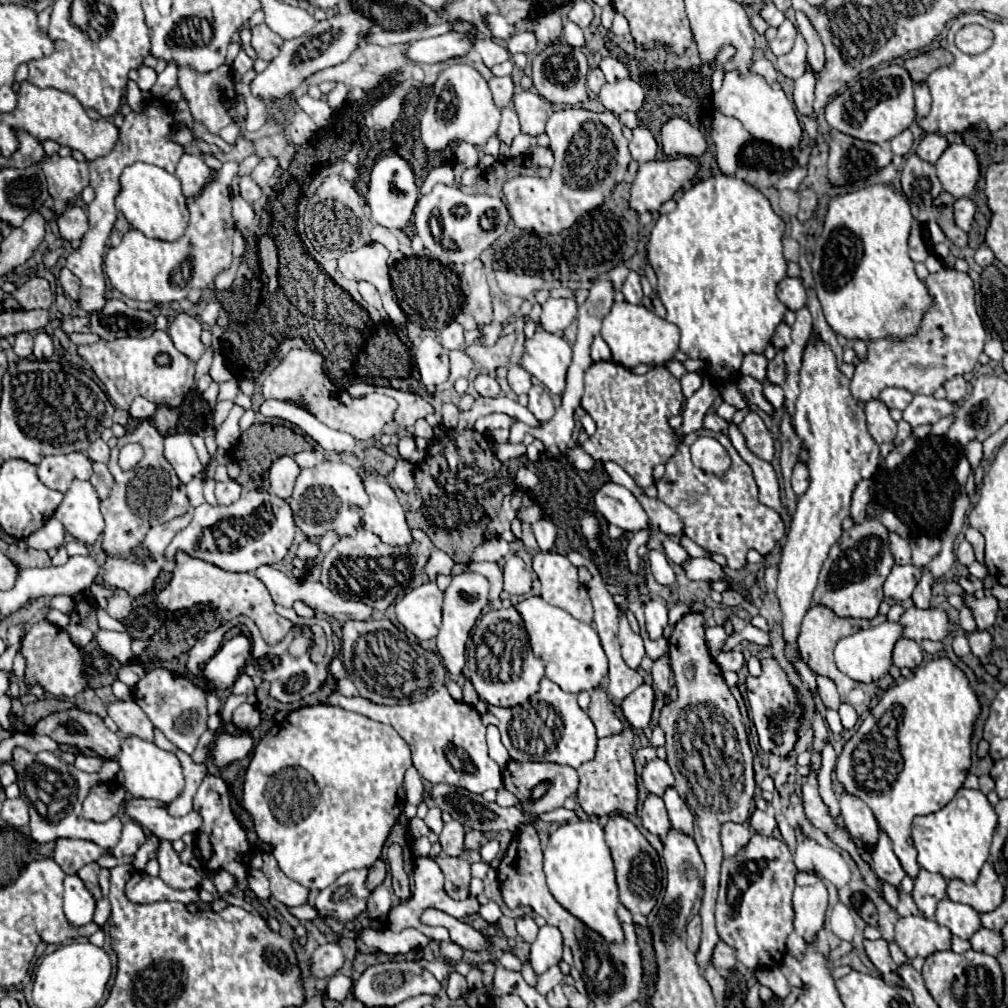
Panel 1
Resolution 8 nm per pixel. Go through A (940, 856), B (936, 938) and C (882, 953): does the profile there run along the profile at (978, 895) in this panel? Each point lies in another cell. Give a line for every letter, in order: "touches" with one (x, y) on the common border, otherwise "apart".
A: touches (971, 882)
B: apart
C: apart

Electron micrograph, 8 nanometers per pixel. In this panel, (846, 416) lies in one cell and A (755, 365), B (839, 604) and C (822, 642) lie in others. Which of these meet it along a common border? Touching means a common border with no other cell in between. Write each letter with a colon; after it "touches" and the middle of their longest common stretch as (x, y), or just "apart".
A: apart
B: touches (822, 565)
C: touches (799, 630)

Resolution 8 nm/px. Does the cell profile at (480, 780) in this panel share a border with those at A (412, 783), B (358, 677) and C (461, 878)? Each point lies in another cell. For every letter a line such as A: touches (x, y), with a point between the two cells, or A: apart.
A: touches (419, 774)
B: touches (400, 704)
C: apart

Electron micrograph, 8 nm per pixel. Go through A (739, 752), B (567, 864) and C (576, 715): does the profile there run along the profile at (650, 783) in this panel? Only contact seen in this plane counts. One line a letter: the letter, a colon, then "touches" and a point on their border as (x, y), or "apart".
A: touches (672, 772)
B: apart
C: apart

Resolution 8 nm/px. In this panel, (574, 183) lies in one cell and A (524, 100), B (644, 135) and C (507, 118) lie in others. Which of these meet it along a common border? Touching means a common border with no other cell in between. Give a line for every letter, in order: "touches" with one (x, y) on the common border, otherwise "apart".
A: touches (546, 121)
B: touches (629, 150)
C: apart

